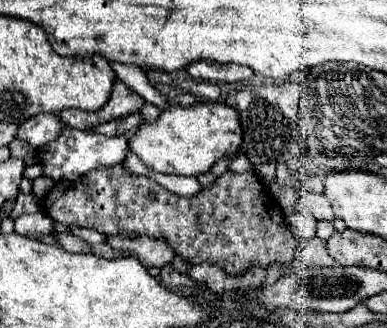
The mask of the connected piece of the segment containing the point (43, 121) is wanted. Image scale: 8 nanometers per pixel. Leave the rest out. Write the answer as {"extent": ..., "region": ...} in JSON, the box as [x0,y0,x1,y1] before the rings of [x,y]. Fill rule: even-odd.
{"extent":[16,114,64,148],"region":[[[38,114],[30,120],[24,120],[24,124],[20,124],[16,138],[40,148],[46,146],[48,142],[52,142],[60,130],[64,128],[64,124],[60,122],[60,118],[56,114]]]}

